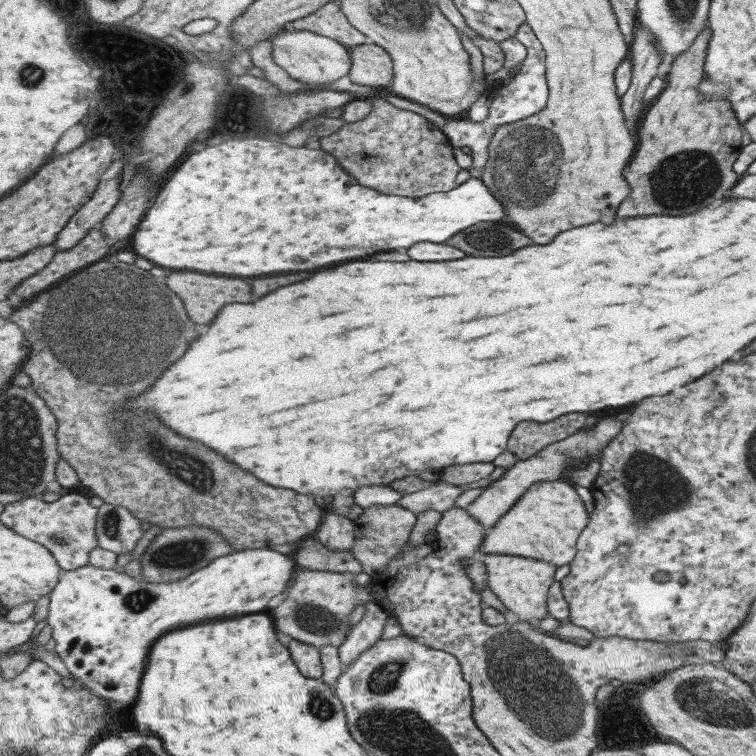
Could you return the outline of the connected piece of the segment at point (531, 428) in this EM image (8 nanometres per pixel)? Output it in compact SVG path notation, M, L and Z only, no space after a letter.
M569 414L547 424L521 422L521 426L517 426L517 430L509 437L508 450L514 453L519 461L528 460L541 453L546 446L583 430L583 420L585 414Z

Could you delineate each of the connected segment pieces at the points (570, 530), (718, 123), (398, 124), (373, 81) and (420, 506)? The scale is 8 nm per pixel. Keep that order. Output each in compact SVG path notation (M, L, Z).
M567 479L537 482L493 528L488 529L481 546L482 559L489 553L501 553L541 559L558 567L570 565L576 557L577 540L585 524L587 512L571 482Z
M708 25L691 42L689 48L677 54L671 62L668 74L664 77L662 90L656 96L657 100L647 106L645 116L639 123L637 132L637 148L633 158L629 161L627 182L635 192L617 209L617 216L636 217L651 214L691 214L701 206L707 206L715 200L724 198L730 188L739 179L733 172L733 162L741 150L740 125L734 118L731 104L727 100L706 100L699 94L697 85L701 83L704 75L704 62L707 43L711 34Z
M371 96L368 99L371 102L371 112L363 120L346 123L336 133L321 138L320 144L325 144L323 148L331 154L337 154L337 158L345 162L345 168L351 174L357 174L365 186L373 186L385 194L419 198L457 188L457 176L462 169L455 158L454 146L444 130L437 128L421 114L392 106L383 97Z
M367 43L352 47L353 66L349 74L353 83L370 87L391 85L395 78L394 60L382 46Z
M439 481L431 487L421 489L408 495L404 495L395 502L395 505L401 505L417 514L427 510L438 510L444 513L453 508L455 502L459 500L467 486L459 486L449 482Z

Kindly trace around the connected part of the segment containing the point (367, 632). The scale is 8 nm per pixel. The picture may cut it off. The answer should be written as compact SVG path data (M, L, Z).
M369 602L364 608L366 611L362 619L353 626L340 646L340 657L344 666L353 663L361 653L371 649L383 636L390 611L376 602Z

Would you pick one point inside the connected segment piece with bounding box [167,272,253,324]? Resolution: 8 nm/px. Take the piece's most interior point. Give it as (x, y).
(205, 299)

